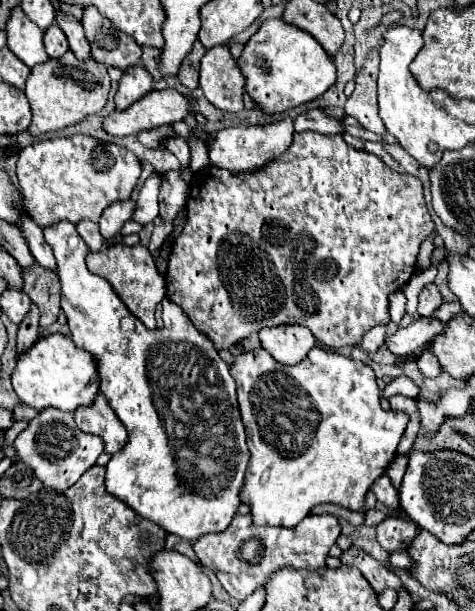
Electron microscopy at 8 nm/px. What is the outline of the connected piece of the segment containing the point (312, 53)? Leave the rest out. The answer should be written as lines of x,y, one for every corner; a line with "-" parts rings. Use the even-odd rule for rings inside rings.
268,19
248,39
238,65
246,75
246,91
266,113
282,113
306,101
320,97
336,81
332,57
318,45
310,33
288,25
282,19

